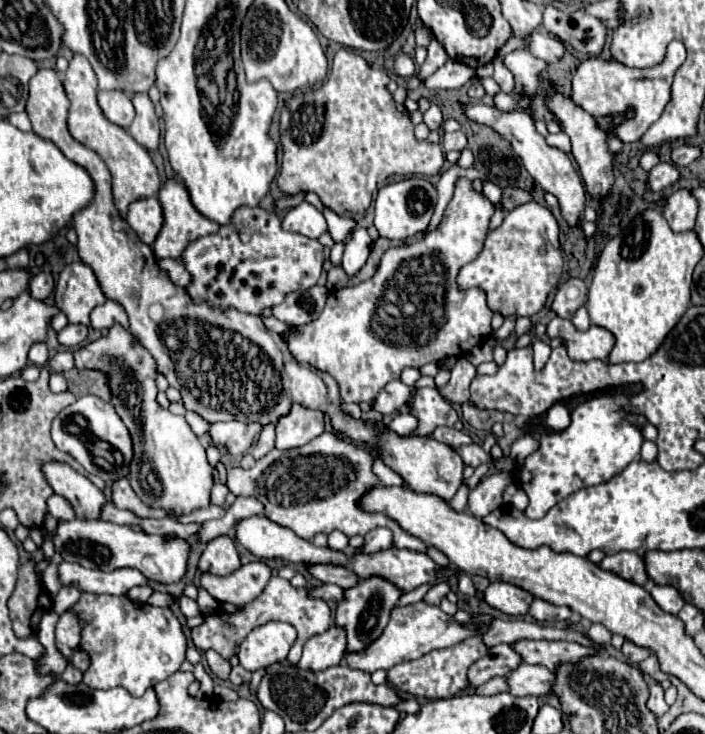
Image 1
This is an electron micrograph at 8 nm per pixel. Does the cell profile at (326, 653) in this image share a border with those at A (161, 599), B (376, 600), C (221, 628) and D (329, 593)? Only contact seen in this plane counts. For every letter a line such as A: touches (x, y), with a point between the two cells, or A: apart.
A: apart
B: touches (344, 635)
C: touches (305, 643)
D: apart

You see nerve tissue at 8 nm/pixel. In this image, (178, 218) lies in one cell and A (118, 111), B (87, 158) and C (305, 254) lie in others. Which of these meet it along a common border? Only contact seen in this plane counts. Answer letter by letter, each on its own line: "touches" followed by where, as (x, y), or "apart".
A: apart
B: touches (153, 253)
C: touches (197, 239)

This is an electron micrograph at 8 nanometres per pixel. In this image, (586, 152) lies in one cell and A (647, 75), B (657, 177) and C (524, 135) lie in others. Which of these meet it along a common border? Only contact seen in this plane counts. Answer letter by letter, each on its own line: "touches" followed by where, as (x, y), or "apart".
A: touches (589, 114)
B: apart
C: touches (578, 173)

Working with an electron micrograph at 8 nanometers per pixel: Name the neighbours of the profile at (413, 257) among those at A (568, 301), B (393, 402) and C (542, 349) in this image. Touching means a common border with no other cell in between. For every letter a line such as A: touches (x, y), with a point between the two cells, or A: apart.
A: apart
B: touches (383, 388)
C: apart

